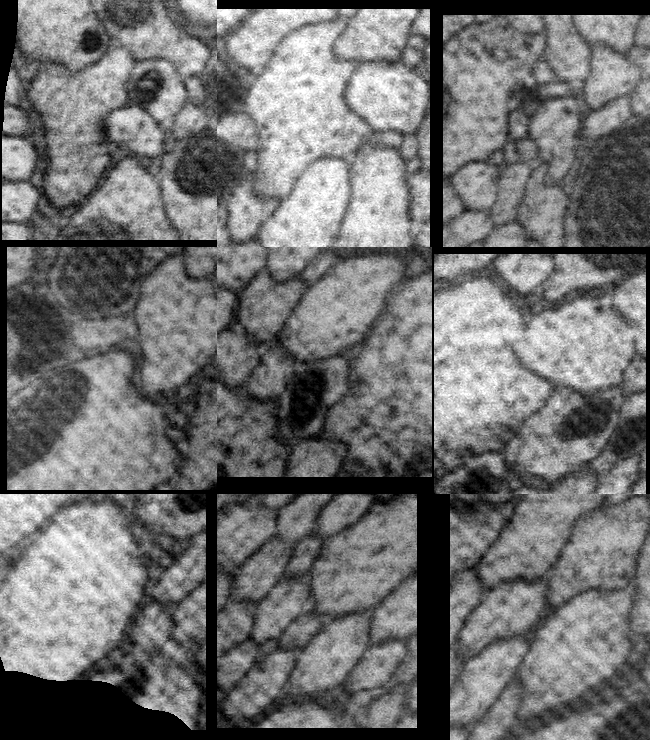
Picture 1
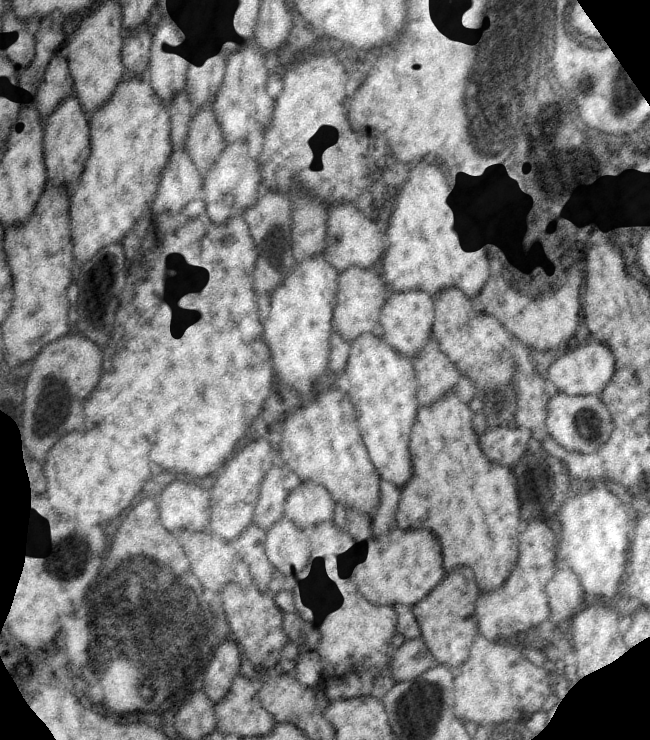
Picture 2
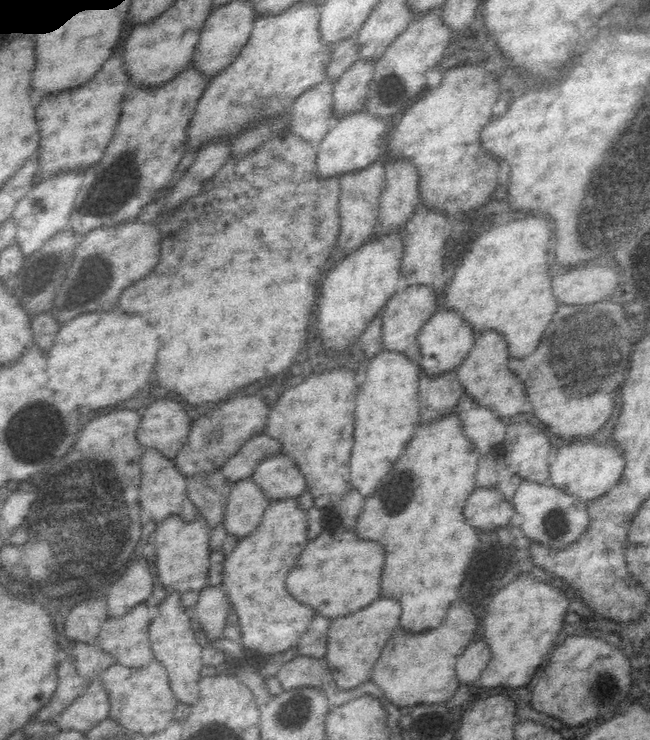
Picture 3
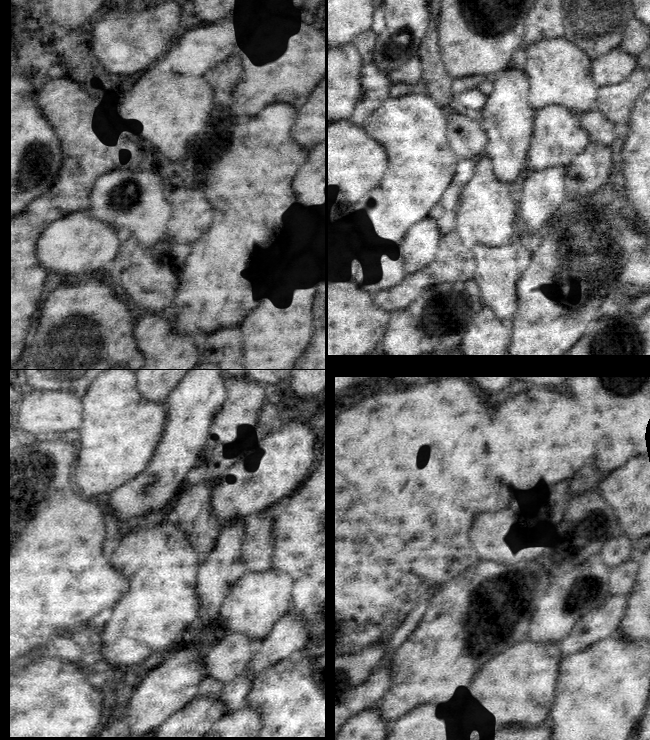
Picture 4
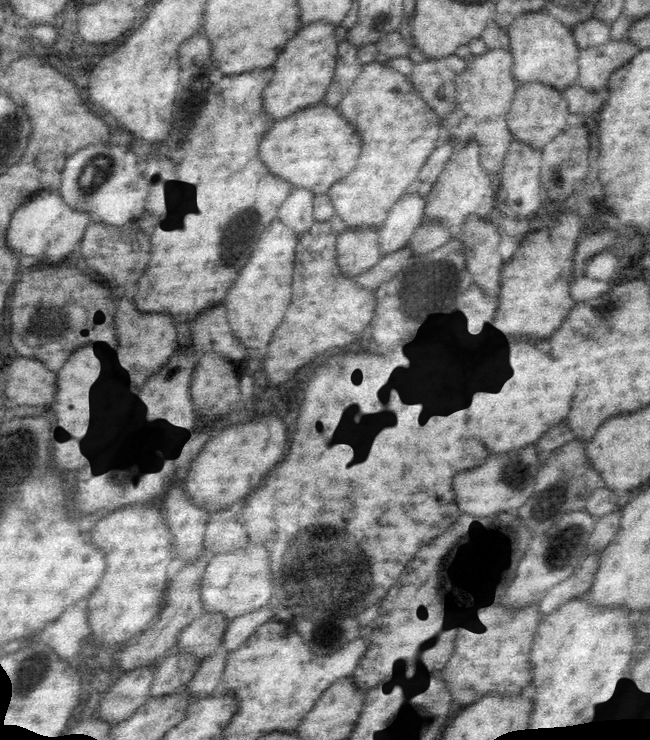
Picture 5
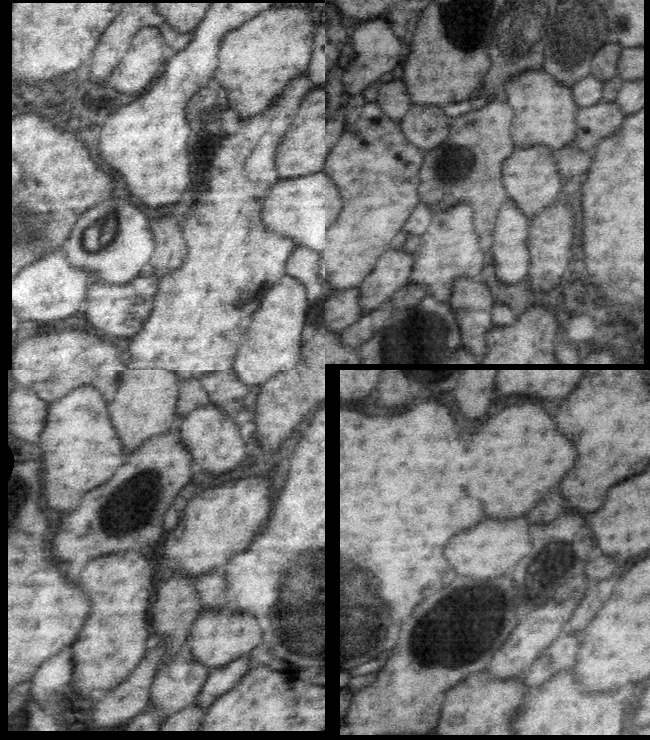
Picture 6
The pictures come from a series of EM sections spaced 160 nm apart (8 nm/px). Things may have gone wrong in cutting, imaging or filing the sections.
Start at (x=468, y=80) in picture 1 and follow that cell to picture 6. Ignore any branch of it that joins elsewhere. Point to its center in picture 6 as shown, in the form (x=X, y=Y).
(x=377, y=171)

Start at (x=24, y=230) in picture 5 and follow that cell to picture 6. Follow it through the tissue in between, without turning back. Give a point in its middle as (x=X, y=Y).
(x=48, y=290)

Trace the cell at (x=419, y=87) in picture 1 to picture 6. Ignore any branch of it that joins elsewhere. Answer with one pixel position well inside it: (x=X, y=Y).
(x=316, y=211)

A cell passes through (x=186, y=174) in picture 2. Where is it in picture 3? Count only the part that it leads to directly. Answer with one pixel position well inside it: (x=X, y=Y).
(x=311, y=118)

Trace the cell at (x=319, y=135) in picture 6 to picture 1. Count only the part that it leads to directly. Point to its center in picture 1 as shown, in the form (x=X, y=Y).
(x=379, y=32)

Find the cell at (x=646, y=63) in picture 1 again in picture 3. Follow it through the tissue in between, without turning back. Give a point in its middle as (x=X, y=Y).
(x=90, y=660)

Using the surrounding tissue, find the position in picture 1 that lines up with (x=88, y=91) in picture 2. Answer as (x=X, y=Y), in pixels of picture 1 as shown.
(x=337, y=654)

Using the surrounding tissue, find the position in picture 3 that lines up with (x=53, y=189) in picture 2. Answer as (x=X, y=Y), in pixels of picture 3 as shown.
(x=171, y=100)

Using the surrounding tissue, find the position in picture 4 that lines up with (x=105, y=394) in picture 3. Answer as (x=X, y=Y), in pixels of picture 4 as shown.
(x=555, y=389)

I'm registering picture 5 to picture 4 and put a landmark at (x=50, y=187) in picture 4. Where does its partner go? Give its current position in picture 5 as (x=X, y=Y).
(x=32, y=151)

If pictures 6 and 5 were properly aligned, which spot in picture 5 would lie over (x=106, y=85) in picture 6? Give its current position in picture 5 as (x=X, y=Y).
(x=84, y=44)

